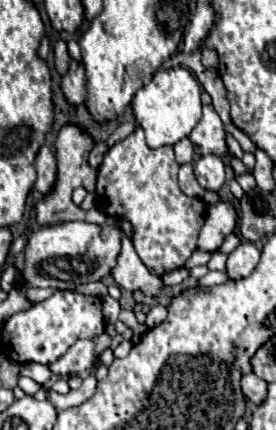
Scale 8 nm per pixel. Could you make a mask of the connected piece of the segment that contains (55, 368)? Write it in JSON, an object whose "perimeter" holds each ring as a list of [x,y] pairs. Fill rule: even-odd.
{"perimeter":[[[106,332],[96,336],[94,340],[78,340],[68,348],[64,356],[54,360],[54,364],[48,364],[48,368],[52,370],[52,374],[64,378],[84,374],[88,372],[88,368],[92,368],[96,354],[104,352],[104,348],[108,346],[110,346],[110,338]]]}

